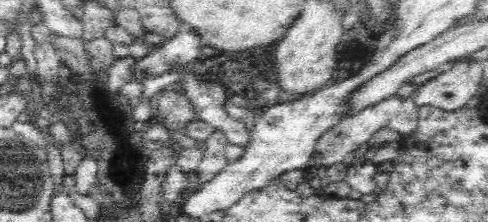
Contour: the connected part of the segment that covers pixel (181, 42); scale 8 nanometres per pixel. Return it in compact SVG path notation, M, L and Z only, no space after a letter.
M191 27L166 39L157 48L151 48L150 54L143 60L137 60L134 69L140 83L145 78L161 76L178 66L189 64L194 59L203 58L203 48L206 46L201 40L201 33Z

